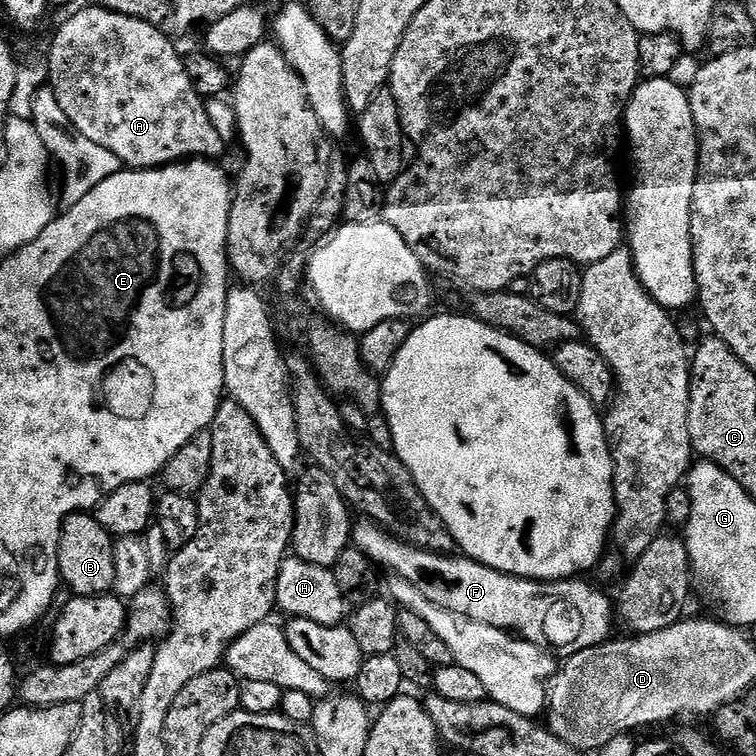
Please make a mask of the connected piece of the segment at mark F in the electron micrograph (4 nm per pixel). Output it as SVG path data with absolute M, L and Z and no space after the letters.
M367 518L355 521L352 544L363 551L374 565L381 569L389 568L392 576L410 582L410 586L418 586L434 606L511 632L557 657L567 658L582 650L590 650L590 646L602 644L613 635L613 597L611 600L606 593L591 588L584 578L541 582L511 576L469 560L463 554L427 552L424 548L416 548Z

